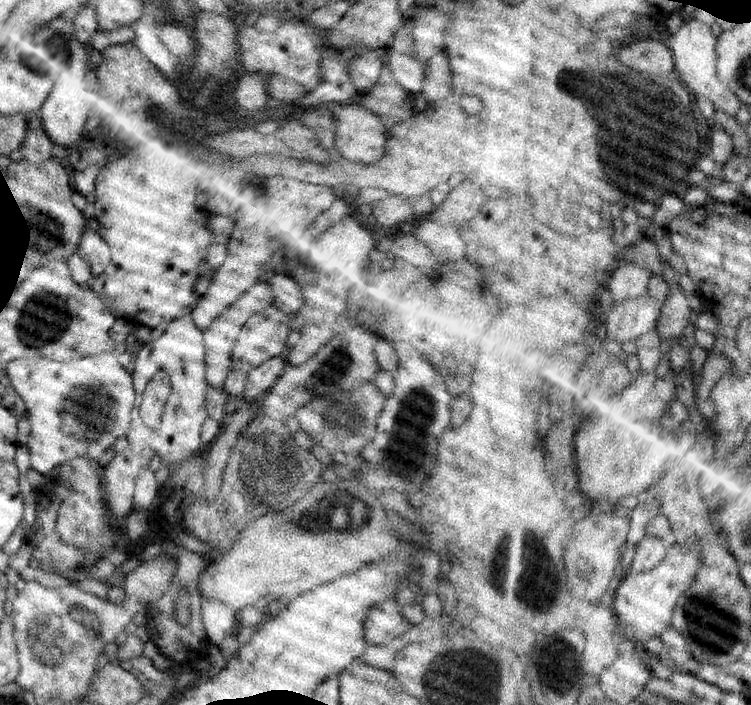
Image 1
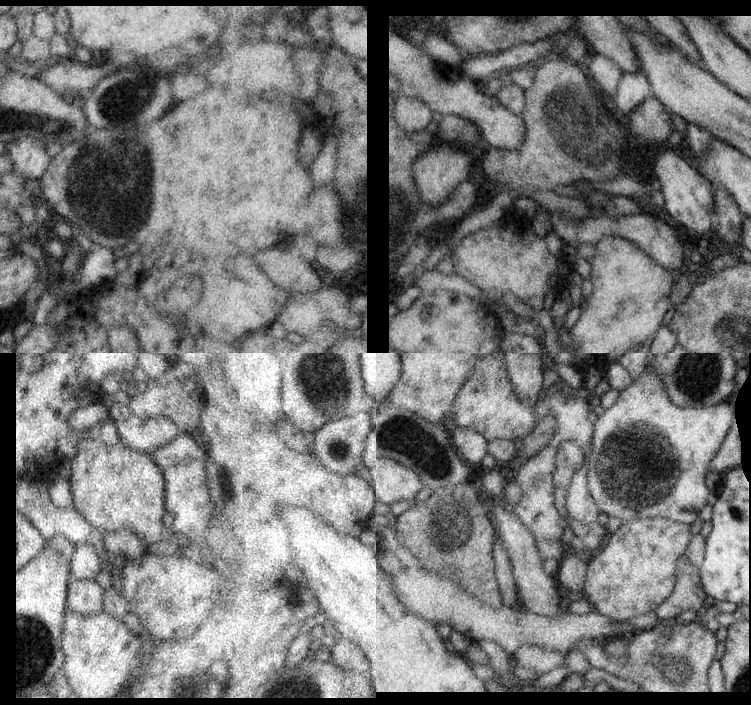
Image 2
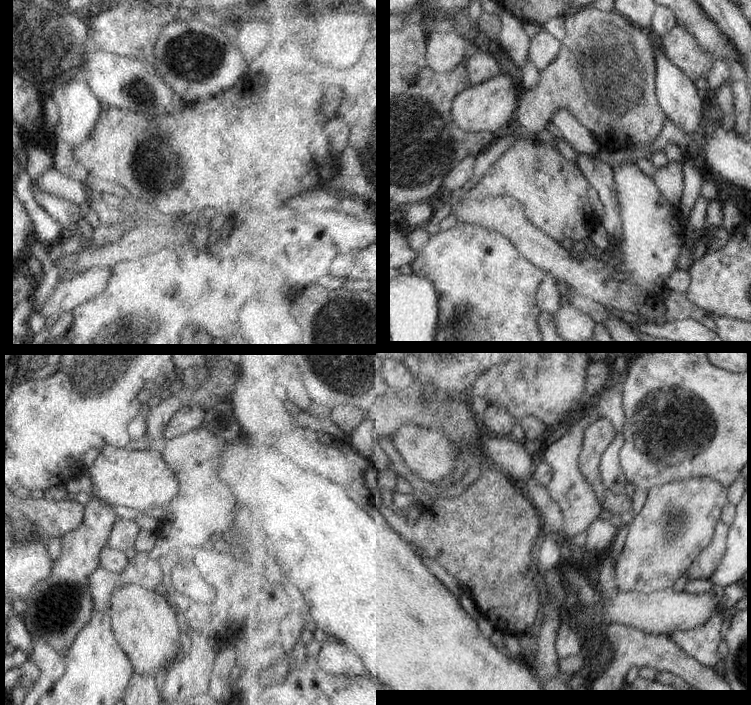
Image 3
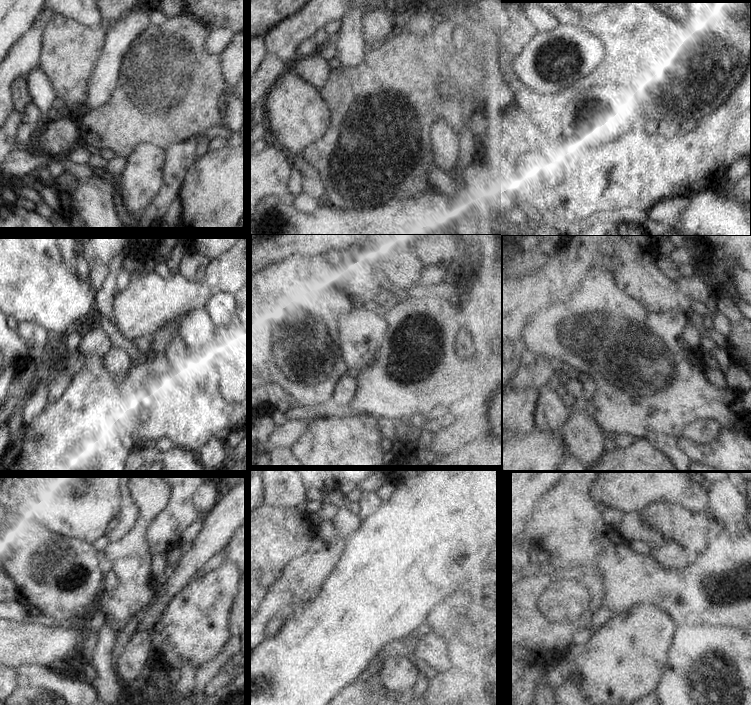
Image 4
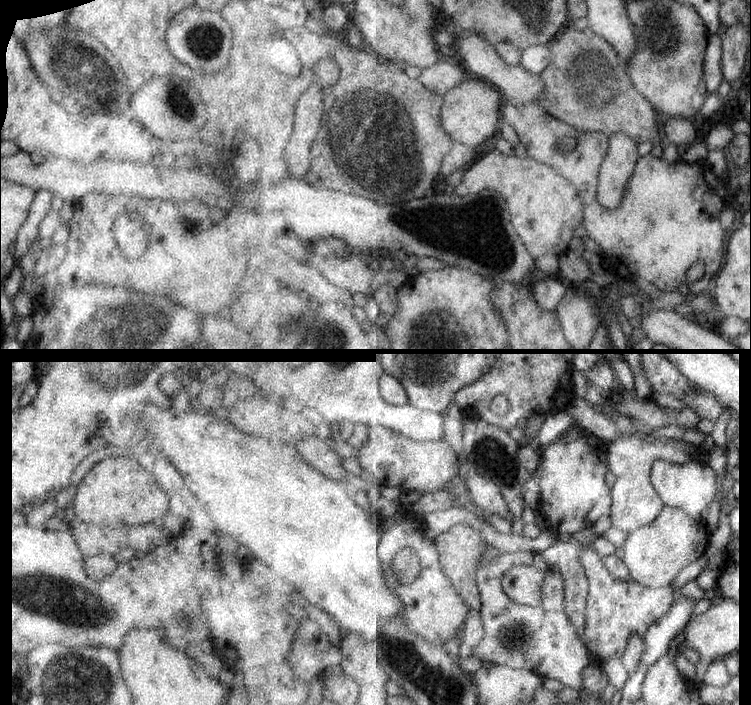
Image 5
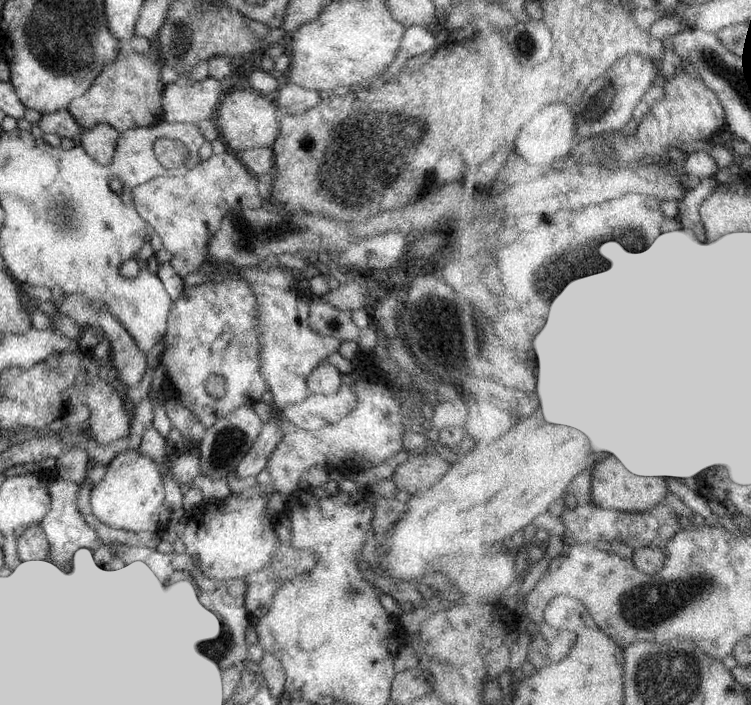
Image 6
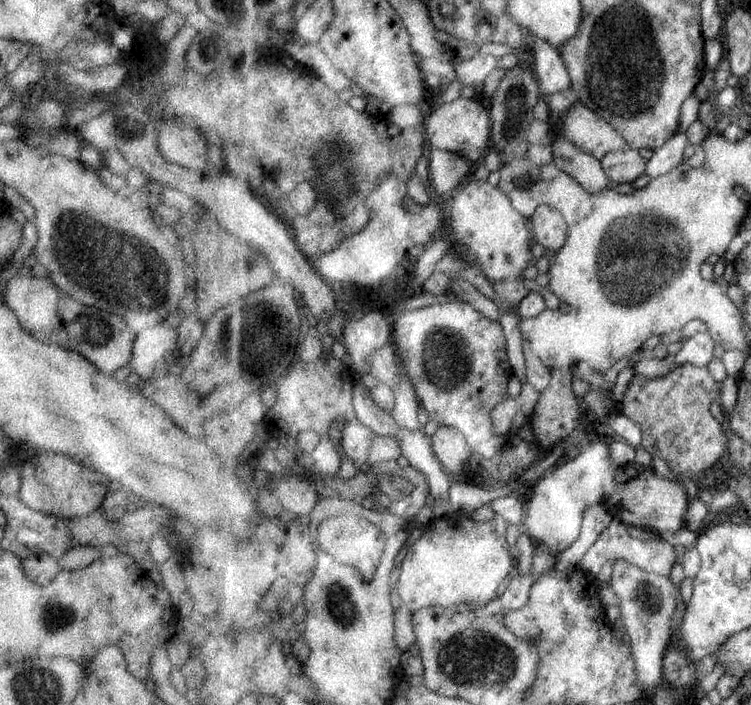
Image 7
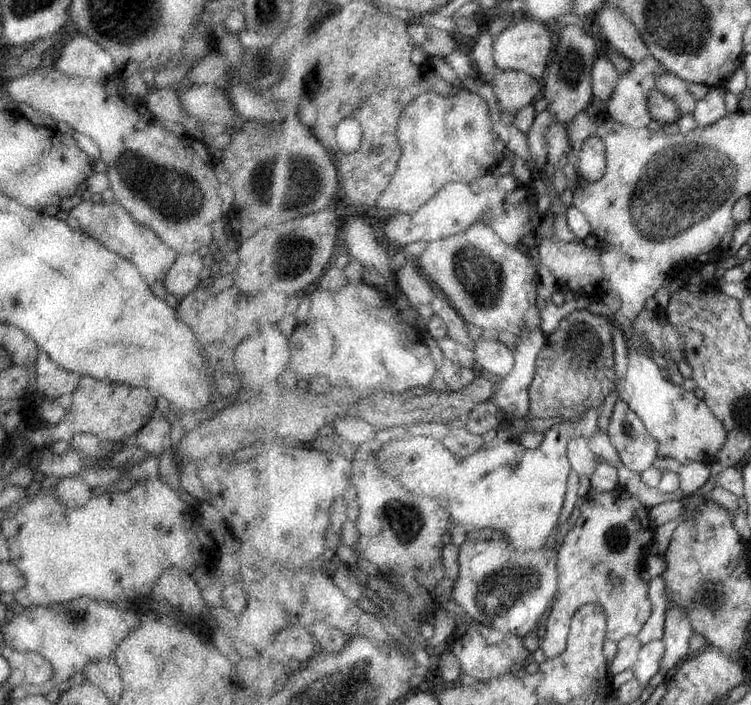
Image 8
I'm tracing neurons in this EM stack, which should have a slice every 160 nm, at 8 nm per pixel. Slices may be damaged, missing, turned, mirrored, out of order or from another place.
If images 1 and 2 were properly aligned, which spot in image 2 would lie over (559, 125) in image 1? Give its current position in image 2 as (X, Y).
(192, 178)

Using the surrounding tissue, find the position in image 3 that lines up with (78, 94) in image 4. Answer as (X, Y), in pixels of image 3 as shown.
(682, 82)

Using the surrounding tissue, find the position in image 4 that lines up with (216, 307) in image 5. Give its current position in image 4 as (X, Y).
(528, 322)

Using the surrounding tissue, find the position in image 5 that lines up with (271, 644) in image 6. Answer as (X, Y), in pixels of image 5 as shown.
(437, 646)

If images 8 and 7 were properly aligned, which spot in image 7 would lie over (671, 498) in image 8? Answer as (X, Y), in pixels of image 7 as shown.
(619, 566)

